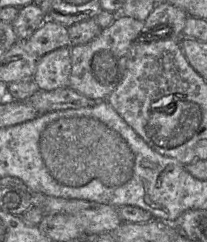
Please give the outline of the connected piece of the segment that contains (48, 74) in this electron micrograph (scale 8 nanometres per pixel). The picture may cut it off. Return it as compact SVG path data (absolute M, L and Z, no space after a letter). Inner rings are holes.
M62 47L37 60L33 80L41 90L53 91L68 87L70 74L70 47Z

